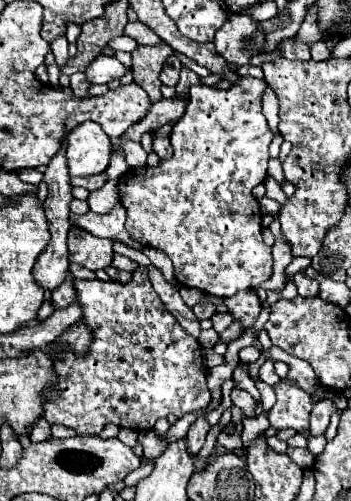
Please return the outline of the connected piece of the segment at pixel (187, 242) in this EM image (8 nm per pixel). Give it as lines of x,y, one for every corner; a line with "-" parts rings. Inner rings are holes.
253,76
241,78
229,90
191,86
187,110
169,136
173,158
161,160
156,167
129,168
119,178
119,198
127,210
125,228
129,236
141,246
167,252
179,284
221,298
251,290
267,282
273,274
271,248
265,246
261,238
261,208
251,194
251,190
267,178
269,144
273,140
273,132
261,114
261,92
265,86
265,80

